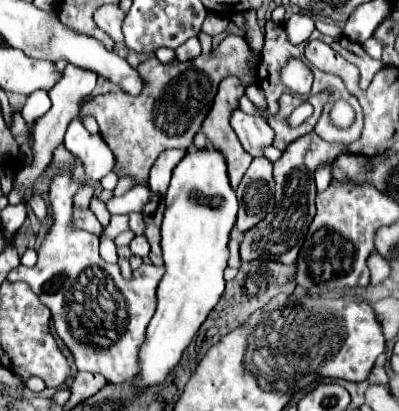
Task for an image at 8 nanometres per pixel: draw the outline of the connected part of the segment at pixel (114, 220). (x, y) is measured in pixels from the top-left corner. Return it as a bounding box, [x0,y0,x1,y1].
[103,215,129,239]

